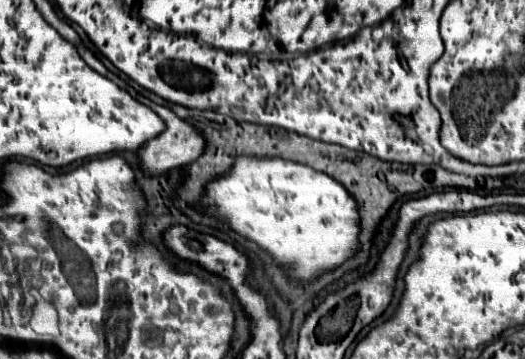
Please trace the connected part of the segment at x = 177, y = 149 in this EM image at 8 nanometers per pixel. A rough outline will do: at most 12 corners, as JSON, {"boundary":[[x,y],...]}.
{"boundary":[[155,105],[167,129],[139,149],[143,171],[161,175],[193,163],[205,139],[169,107]]}

